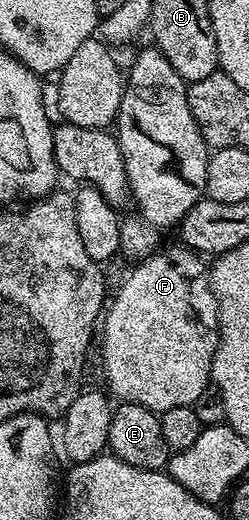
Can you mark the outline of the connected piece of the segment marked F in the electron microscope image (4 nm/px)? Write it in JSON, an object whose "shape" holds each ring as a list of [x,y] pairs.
{"shape":[[[176,246],[170,251],[158,250],[144,261],[138,262],[141,264],[137,271],[126,277],[125,284],[118,289],[114,299],[112,296],[104,312],[103,330],[100,332],[99,363],[102,368],[105,366],[104,386],[108,394],[114,400],[143,405],[158,413],[176,407],[191,407],[195,401],[199,401],[199,393],[203,393],[211,385],[213,358],[219,338],[218,332],[212,326],[204,327],[189,308],[189,286],[193,279],[200,275],[202,278],[202,260],[184,246]]]}

